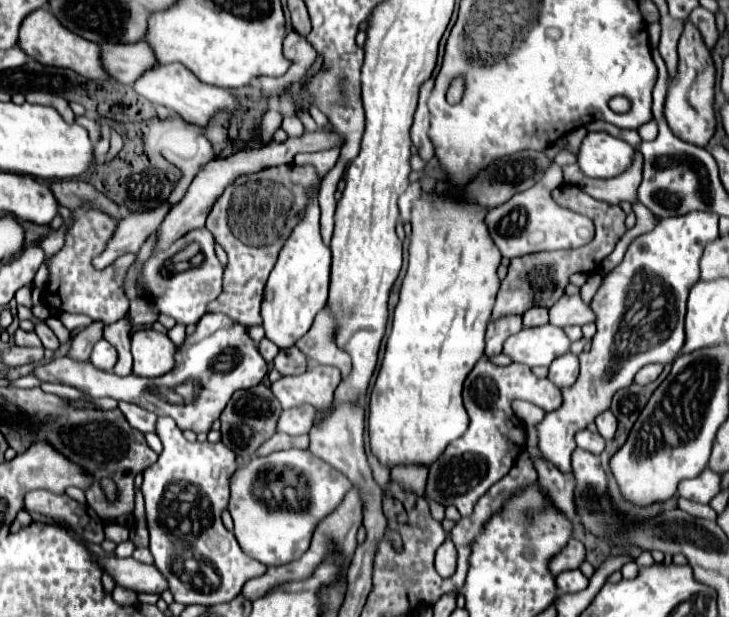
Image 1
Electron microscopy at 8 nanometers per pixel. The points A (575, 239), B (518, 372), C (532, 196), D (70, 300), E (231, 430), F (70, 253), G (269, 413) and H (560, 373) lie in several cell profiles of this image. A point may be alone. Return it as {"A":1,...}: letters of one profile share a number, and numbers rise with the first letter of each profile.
{"A":1,"B":2,"C":1,"D":3,"E":4,"F":3,"G":4,"H":5}

